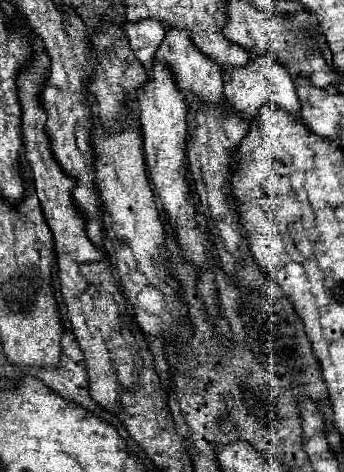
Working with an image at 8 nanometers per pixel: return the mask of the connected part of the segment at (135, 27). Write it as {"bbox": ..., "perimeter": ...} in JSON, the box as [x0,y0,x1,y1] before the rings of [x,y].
{"bbox":[126,19,164,75],"perimeter":[[[144,19],[138,23],[126,23],[126,37],[128,37],[130,47],[134,49],[136,57],[144,65],[146,73],[152,75],[154,55],[164,41],[164,27],[152,19]]]}

